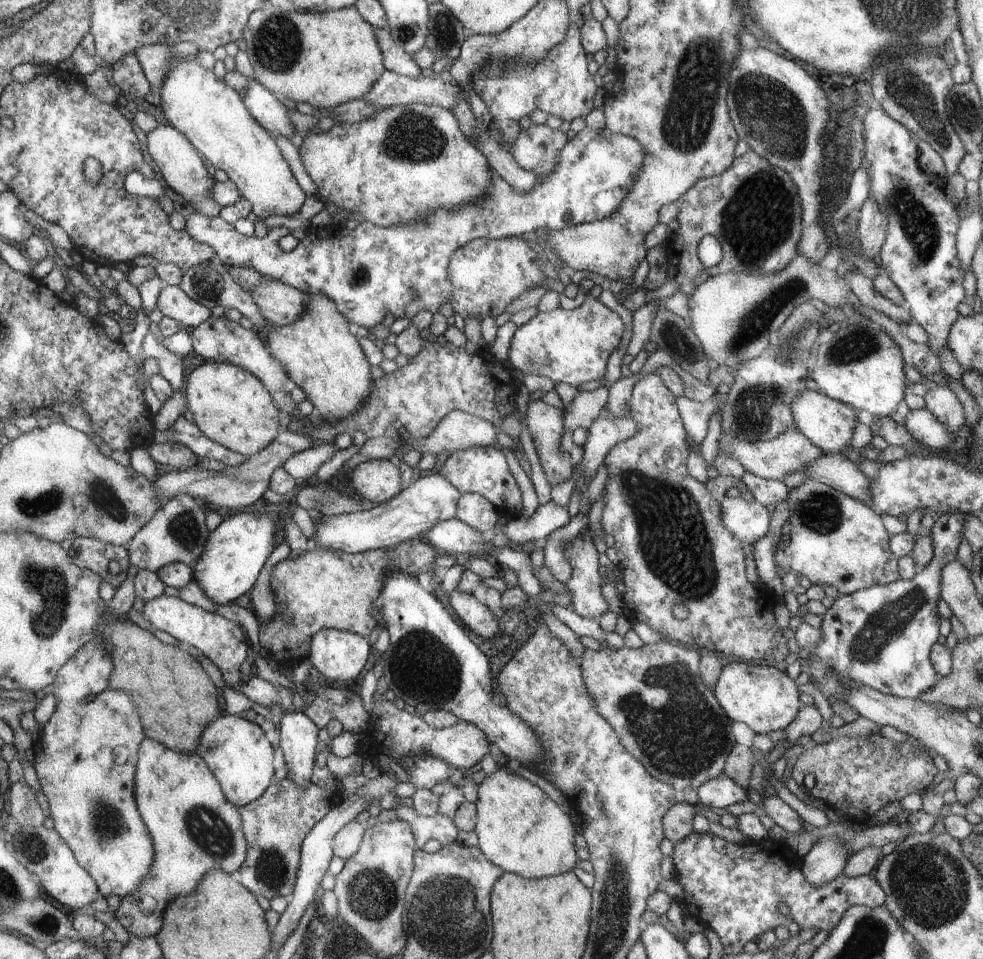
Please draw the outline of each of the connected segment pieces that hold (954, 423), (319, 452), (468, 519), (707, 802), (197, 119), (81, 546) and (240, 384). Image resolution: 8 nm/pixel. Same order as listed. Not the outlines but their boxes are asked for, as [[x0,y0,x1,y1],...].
[[924,385,966,433],[282,442,339,483],[456,493,500,536],[697,777,748,812],[160,58,307,219],[69,537,130,589],[186,361,278,458]]

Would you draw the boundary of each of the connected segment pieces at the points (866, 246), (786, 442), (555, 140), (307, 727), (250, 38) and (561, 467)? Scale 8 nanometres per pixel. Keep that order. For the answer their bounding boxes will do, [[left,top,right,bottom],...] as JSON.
[[858,196,888,260],[719,428,828,482],[506,123,570,177],[279,710,318,788],[243,2,387,110],[525,400,572,486]]

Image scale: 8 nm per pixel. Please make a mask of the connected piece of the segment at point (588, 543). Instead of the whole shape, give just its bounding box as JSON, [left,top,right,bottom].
[564,526,608,620]

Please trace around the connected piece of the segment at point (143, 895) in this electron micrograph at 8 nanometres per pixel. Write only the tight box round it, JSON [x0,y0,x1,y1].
[115,738,247,937]

